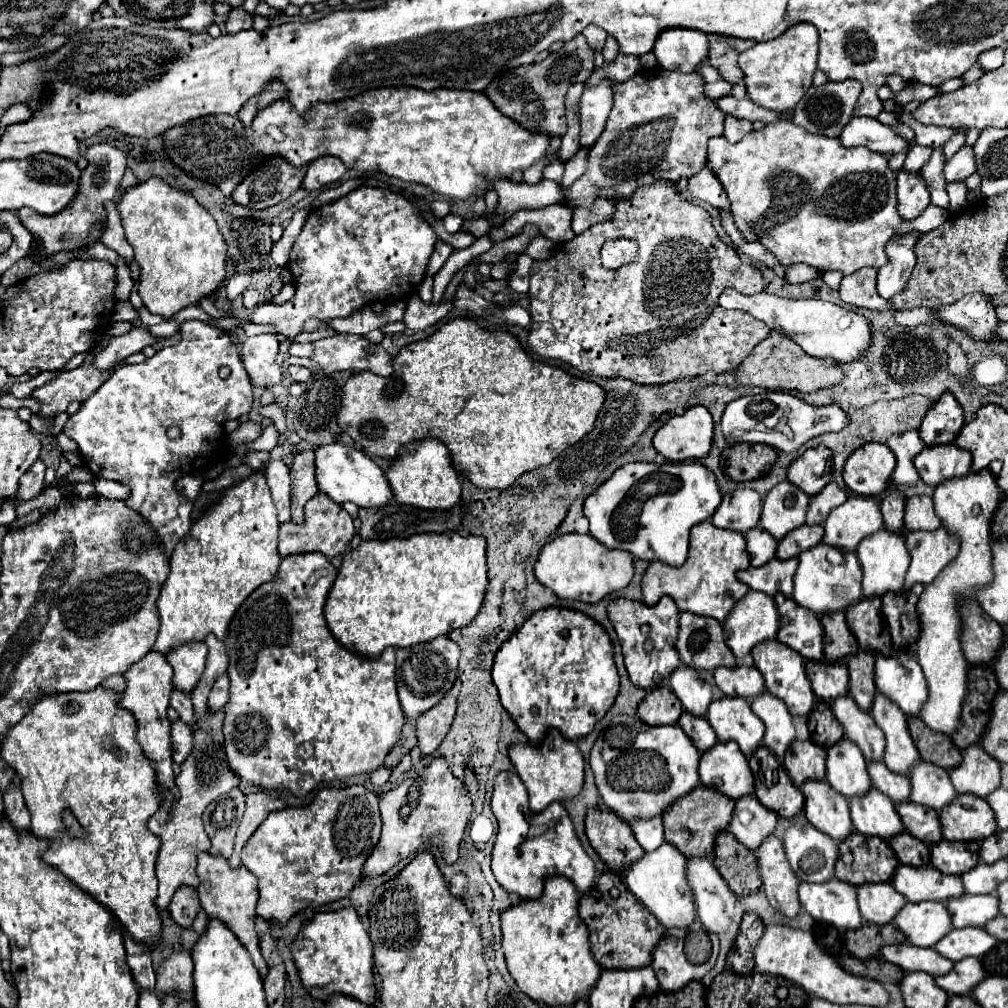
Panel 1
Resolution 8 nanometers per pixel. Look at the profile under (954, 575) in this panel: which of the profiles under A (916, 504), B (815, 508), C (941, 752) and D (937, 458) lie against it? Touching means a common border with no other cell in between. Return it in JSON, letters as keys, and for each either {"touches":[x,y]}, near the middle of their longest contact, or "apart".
{"A":{"touches":[936,512]},"B":"apart","C":{"touches":[933,728]},"D":{"touches":[953,478]}}

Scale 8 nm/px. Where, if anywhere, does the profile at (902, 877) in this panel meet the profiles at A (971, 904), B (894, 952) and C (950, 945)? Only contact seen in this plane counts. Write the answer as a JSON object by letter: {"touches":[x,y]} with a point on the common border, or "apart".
{"A":{"touches":[955,896]},"B":"apart","C":"apart"}

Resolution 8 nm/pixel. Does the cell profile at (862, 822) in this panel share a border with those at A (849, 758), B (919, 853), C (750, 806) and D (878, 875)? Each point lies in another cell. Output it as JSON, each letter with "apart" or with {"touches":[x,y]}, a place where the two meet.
{"A":{"touches":[861,795]},"B":{"touches":[896,835]},"C":"apart","D":{"touches":[870,835]}}

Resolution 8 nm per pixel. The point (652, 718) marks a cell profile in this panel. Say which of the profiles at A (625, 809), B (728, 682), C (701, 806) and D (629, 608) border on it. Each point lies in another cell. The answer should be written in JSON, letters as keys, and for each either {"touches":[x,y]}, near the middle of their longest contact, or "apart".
{"A":{"touches":[651,724]},"B":"apart","C":"apart","D":{"touches":[655,688]}}

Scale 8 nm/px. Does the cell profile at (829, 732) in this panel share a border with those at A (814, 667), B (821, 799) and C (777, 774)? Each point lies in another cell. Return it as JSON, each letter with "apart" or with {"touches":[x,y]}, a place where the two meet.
{"A":{"touches":[823,702]},"B":"apart","C":"apart"}

